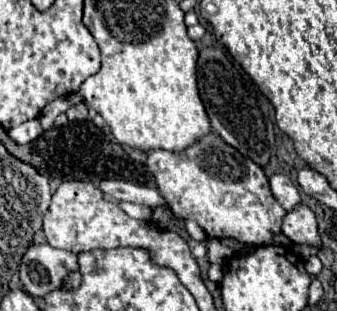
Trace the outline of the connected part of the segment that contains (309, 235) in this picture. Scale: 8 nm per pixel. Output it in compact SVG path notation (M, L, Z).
M297 205L295 209L287 211L283 217L281 231L293 243L307 243L307 245L321 245L315 213L307 205Z

